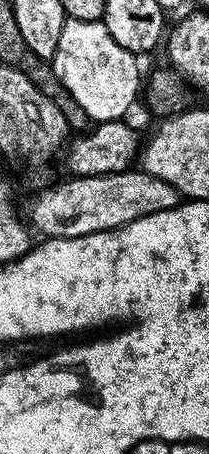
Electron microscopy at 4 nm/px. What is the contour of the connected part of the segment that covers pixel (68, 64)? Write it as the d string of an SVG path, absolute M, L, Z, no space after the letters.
M82 19L65 20L62 35L58 39L58 51L50 62L54 75L75 98L84 93L80 106L86 111L89 122L119 121L127 118L128 108L137 104L138 93L132 88L139 86L142 72L137 54L126 51L114 43L114 35L106 31L103 20L83 21Z

